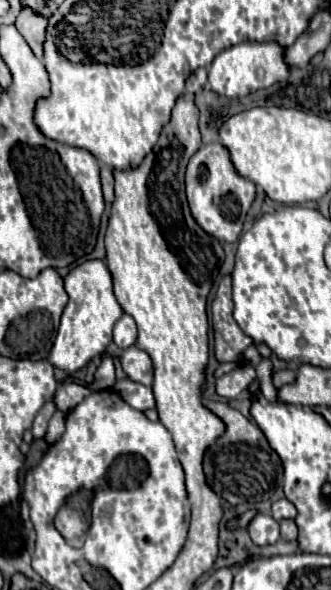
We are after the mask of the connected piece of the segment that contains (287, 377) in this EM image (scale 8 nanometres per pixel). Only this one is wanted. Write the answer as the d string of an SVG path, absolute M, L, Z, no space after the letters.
M283 368L283 370L277 370L275 376L273 376L273 382L275 382L275 388L281 388L283 384L289 384L295 380L295 372L289 370L289 368Z

